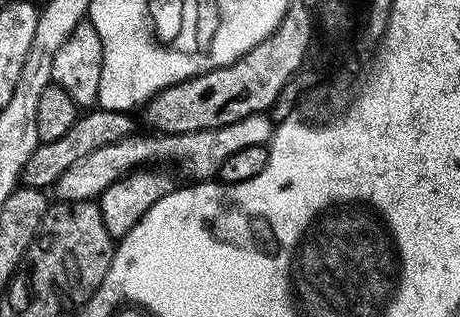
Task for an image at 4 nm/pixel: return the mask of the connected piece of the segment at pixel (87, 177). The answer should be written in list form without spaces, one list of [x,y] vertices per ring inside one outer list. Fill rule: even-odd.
[[[262,113],[243,117],[243,121],[231,121],[231,125],[223,125],[219,129],[207,129],[182,135],[163,135],[160,133],[134,133],[123,141],[115,141],[113,145],[103,145],[103,149],[95,149],[75,165],[71,165],[55,184],[56,198],[60,202],[96,200],[107,189],[107,185],[115,185],[132,171],[153,165],[156,159],[170,159],[178,163],[183,170],[197,181],[209,181],[216,176],[218,169],[239,149],[247,149],[251,145],[266,145],[272,139],[275,124],[268,114]]]

